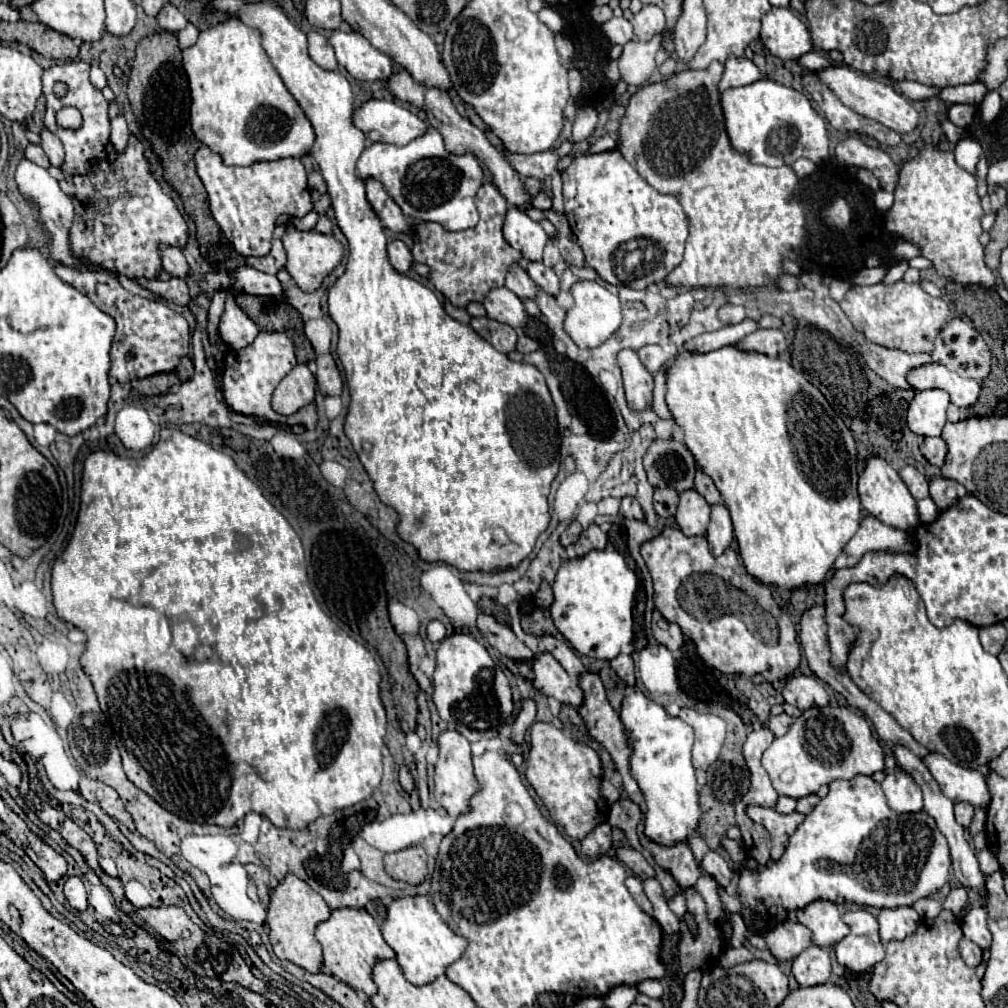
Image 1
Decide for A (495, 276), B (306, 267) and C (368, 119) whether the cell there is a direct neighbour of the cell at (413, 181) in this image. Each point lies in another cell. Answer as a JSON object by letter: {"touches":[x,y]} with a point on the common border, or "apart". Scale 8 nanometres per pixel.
{"A":{"touches":[456,230]},"B":"apart","C":{"touches":[401,145]}}

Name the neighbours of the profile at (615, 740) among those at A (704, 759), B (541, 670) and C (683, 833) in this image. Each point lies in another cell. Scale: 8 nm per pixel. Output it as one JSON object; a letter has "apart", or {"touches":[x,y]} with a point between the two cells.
{"A":"apart","B":{"touches":[582,690]},"C":{"touches":[629,763]}}

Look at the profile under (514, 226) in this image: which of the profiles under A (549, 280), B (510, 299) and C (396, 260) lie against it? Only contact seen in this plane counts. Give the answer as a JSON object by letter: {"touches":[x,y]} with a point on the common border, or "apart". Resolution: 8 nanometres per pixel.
{"A":{"touches":[533,260]},"B":"apart","C":"apart"}

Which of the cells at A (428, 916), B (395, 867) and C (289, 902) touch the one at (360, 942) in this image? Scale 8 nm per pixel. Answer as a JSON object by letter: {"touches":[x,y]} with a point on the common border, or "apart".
{"A":{"touches":[387,942]},"B":"apart","C":{"touches":[317,939]}}

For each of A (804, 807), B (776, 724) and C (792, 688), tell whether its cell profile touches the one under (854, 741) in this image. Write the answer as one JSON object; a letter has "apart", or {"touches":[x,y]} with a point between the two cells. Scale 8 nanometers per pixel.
{"A":{"touches":[806,795]},"B":{"touches":[786,731]},"C":{"touches":[816,706]}}

